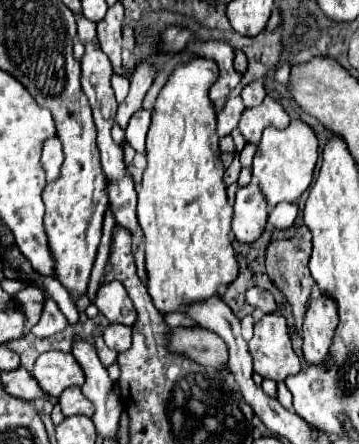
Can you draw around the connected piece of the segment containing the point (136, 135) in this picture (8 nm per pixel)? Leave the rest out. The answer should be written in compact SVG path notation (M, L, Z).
M140 109L132 115L132 119L128 123L126 141L128 141L128 145L132 145L136 149L136 153L146 153L144 141L146 141L146 133L150 127L150 117L152 117L152 111Z

